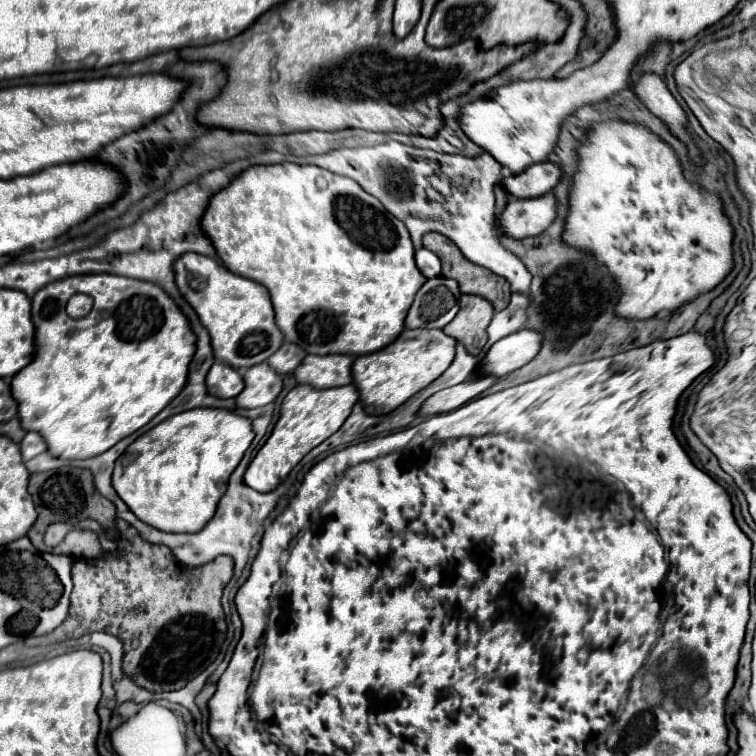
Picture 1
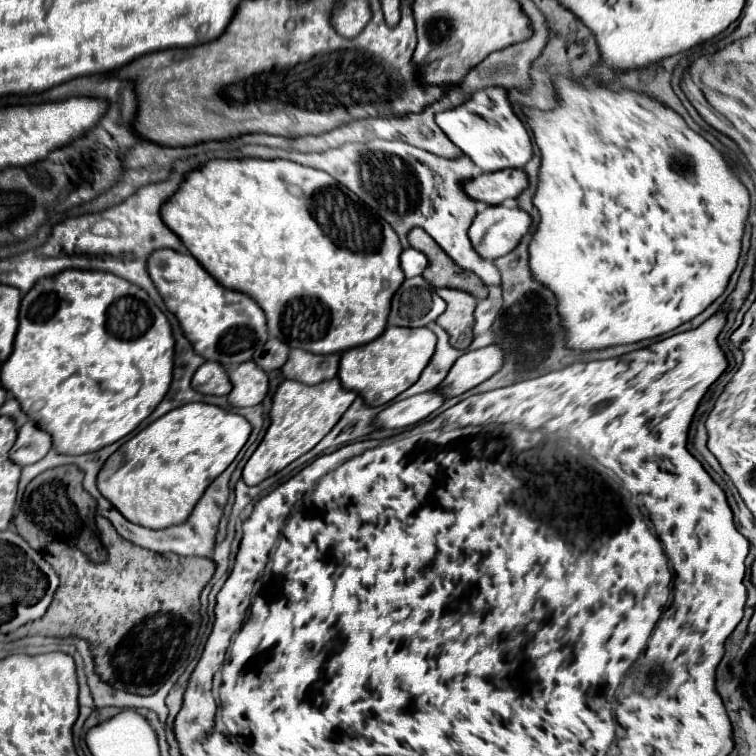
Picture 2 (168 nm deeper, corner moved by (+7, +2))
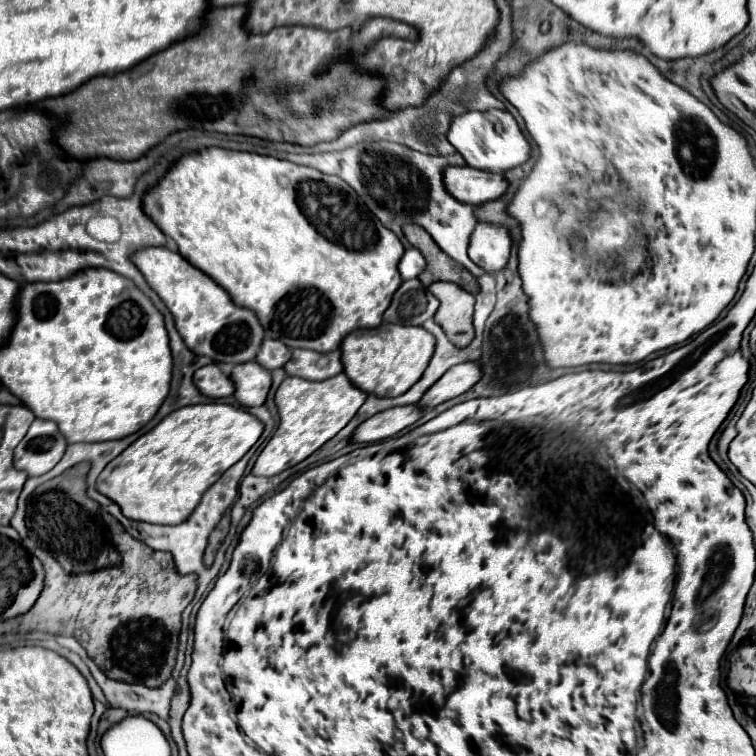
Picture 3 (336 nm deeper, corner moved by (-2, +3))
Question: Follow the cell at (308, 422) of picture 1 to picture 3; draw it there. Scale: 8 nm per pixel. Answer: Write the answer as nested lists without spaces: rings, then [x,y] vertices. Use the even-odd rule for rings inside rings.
[[[343,372],[333,378],[327,378],[325,382],[311,382],[293,376],[285,378],[275,394],[275,404],[279,410],[279,428],[257,456],[253,474],[269,478],[303,462],[355,416],[365,398],[367,394],[353,386]]]

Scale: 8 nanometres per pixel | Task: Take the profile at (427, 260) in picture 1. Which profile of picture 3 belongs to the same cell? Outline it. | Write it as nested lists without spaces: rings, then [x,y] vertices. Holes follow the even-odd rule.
[[[409,248],[409,250],[403,254],[401,262],[399,262],[401,278],[403,278],[403,280],[417,278],[417,276],[425,270],[425,266],[427,266],[427,262],[425,262],[425,258],[421,256],[421,252],[419,252],[417,248]]]

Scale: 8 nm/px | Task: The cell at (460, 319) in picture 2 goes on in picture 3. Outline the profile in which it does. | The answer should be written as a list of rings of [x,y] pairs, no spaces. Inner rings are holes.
[[[435,282],[429,290],[439,298],[441,306],[435,314],[435,322],[443,326],[451,342],[459,348],[471,344],[475,330],[473,330],[473,306],[475,296],[459,288],[451,282]]]

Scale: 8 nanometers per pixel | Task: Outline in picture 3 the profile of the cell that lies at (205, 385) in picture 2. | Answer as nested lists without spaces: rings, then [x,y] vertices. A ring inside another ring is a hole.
[[[219,364],[199,368],[193,376],[193,382],[199,388],[199,392],[209,398],[225,398],[235,392],[235,384],[231,384],[231,378],[221,372]]]

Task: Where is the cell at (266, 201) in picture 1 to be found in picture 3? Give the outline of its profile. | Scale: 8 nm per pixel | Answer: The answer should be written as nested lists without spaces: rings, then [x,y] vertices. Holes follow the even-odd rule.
[[[205,148],[197,154],[187,154],[175,164],[175,168],[171,168],[171,172],[167,172],[167,180],[163,180],[159,188],[151,188],[151,192],[147,192],[147,196],[143,198],[143,210],[151,216],[151,220],[155,220],[155,224],[163,228],[165,234],[169,234],[169,238],[177,242],[179,252],[181,256],[185,256],[185,260],[189,260],[193,266],[203,270],[207,276],[211,276],[221,288],[225,288],[227,294],[235,300],[235,304],[251,308],[259,316],[259,322],[263,324],[267,338],[283,340],[283,344],[287,344],[289,348],[333,352],[341,346],[343,338],[353,330],[379,328],[383,322],[383,312],[391,304],[391,296],[403,282],[397,270],[397,264],[405,252],[401,240],[365,208],[363,200],[355,194],[355,190],[345,180],[341,180],[339,176],[323,174],[309,166],[277,160],[273,156],[235,152],[223,148]]]

